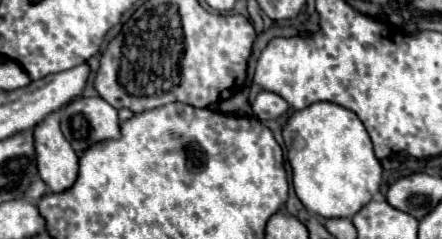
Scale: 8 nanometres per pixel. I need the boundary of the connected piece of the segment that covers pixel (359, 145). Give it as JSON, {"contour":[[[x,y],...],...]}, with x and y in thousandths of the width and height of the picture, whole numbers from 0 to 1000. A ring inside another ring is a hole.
{"contour":[[[719,423],[697,439],[683,464],[665,464],[652,506],[638,531],[647,657],[661,699],[661,766],[674,833],[688,849],[688,866],[706,891],[719,891],[719,908],[751,916],[751,908],[796,908],[819,874],[828,849],[842,841],[842,824],[860,799],[864,757],[864,690],[846,657],[837,573],[810,498],[805,473],[792,456],[778,456],[769,439]]]}

